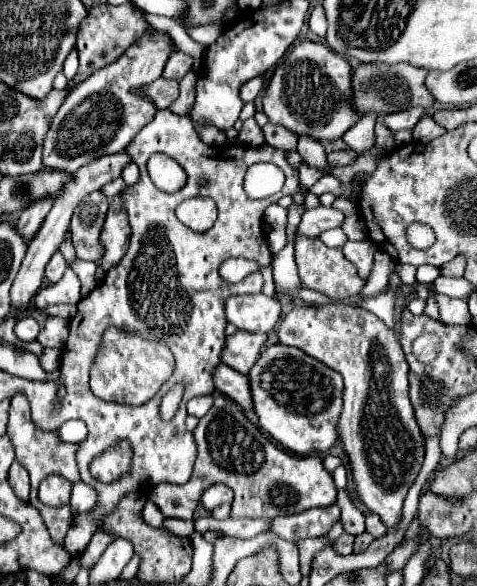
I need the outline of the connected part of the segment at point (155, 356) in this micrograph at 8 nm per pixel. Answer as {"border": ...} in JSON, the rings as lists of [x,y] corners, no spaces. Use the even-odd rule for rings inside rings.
{"border":[[[109,327],[103,337],[103,349],[95,357],[91,369],[91,391],[105,401],[141,405],[161,389],[173,371],[175,357],[163,343],[145,341],[141,337],[133,337],[115,327]]]}

